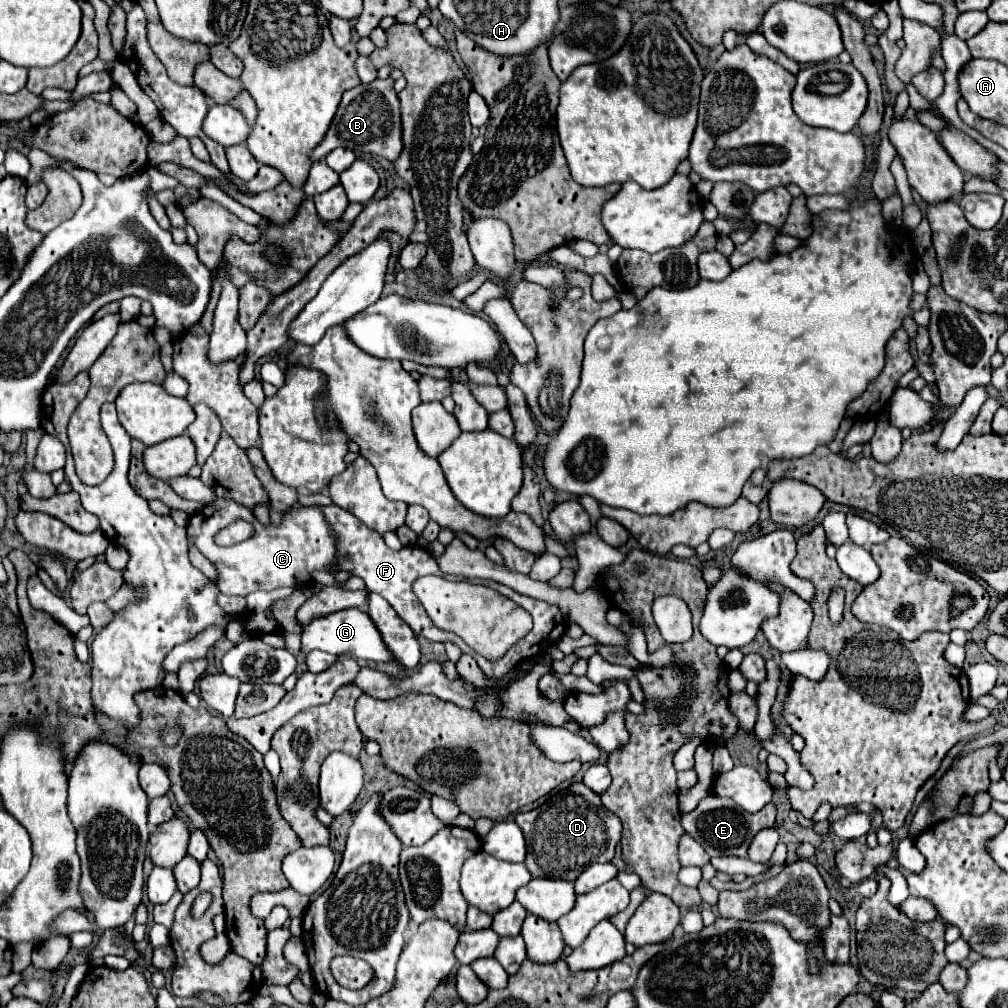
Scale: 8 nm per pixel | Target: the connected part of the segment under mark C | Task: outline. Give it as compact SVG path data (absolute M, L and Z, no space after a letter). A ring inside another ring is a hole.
M219 497L215 499L215 505L207 505L199 513L189 517L186 531L187 536L193 538L197 549L217 567L217 585L219 591L225 595L247 597L249 593L259 589L273 591L279 587L303 587L313 583L313 571L335 571L337 567L337 535L317 505L291 507L287 513L283 513L279 525L263 525L245 505L235 505L235 501ZM235 519L251 521L251 525L255 527L255 535L233 547L213 545L211 533L227 527Z

